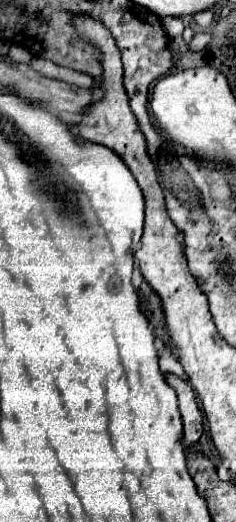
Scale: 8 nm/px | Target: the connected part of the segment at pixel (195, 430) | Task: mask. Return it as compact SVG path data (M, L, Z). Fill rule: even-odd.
M165 376L165 378L167 378L167 384L177 392L177 398L179 398L179 412L181 412L183 428L185 428L183 442L187 448L193 448L203 434L203 414L195 402L193 388L177 376Z

